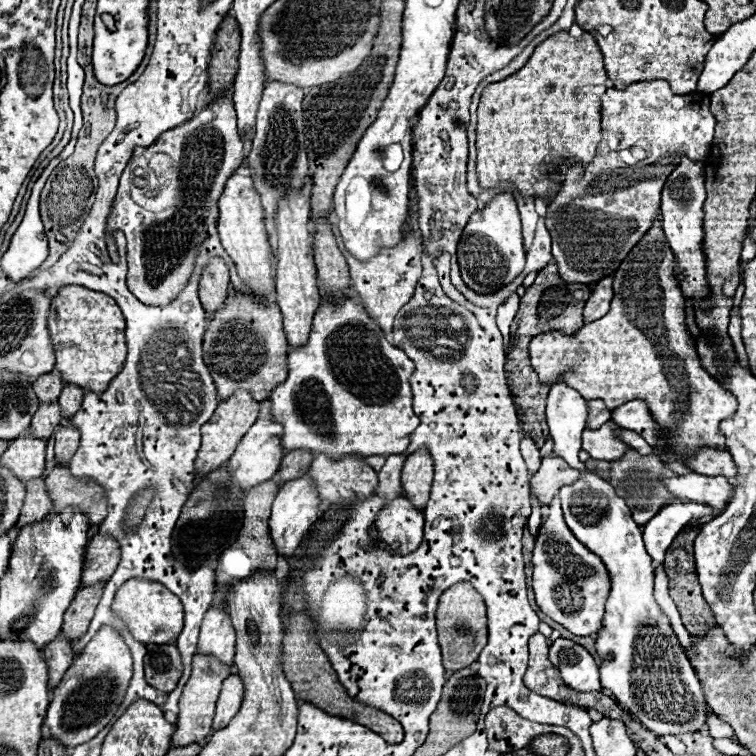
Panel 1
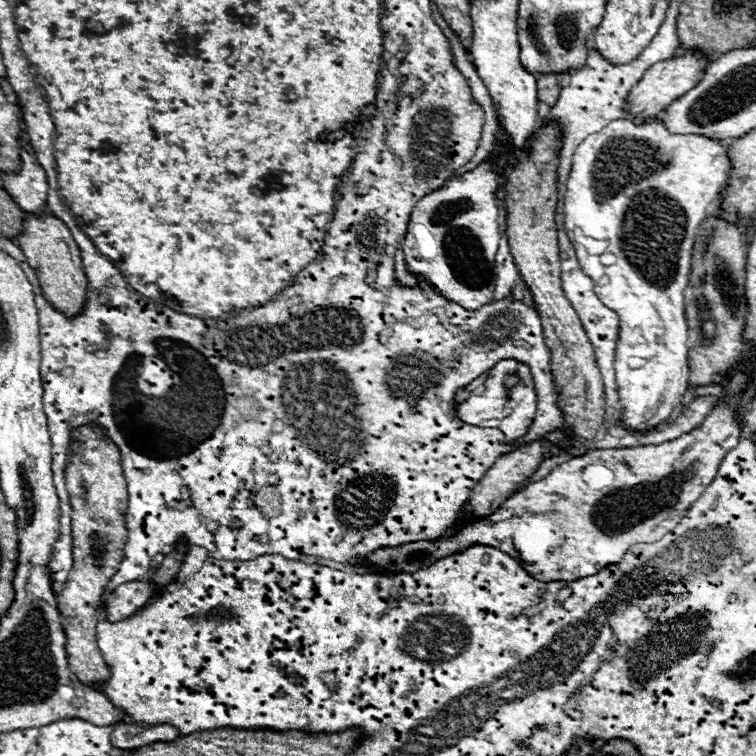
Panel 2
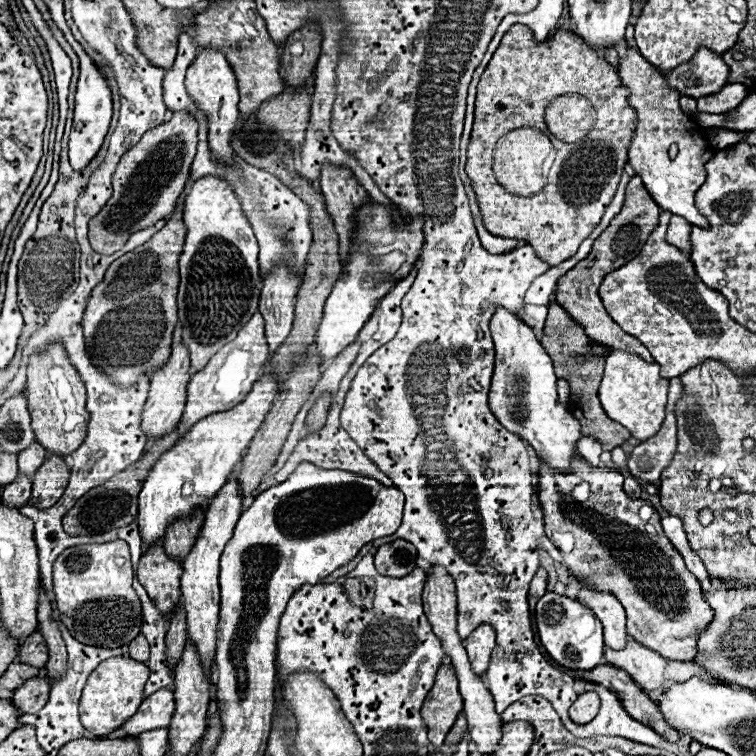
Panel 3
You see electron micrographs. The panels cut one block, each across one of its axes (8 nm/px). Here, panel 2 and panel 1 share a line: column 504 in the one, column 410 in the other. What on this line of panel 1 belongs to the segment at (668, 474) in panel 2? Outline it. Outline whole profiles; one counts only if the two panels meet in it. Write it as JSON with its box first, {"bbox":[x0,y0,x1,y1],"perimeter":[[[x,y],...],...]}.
{"bbox":[370,496,424,554],"perimeter":[[[398,496],[388,502],[370,526],[370,536],[376,546],[392,554],[408,554],[416,550],[422,542],[424,514],[408,502],[408,498]]]}

